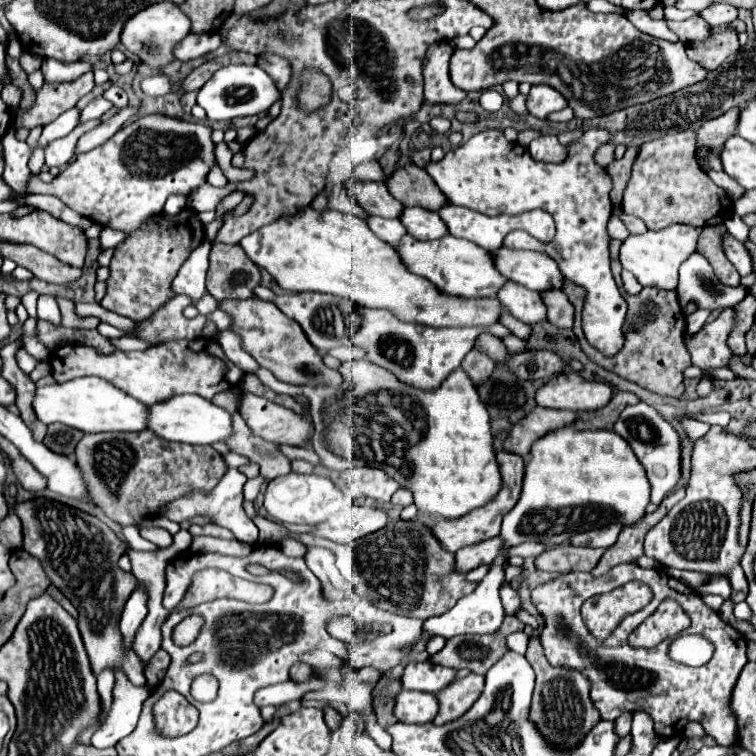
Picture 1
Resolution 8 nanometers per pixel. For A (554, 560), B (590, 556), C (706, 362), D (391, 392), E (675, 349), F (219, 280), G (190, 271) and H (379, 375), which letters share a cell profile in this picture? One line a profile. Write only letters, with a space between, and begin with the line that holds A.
A B
C
D H
E
F
G

